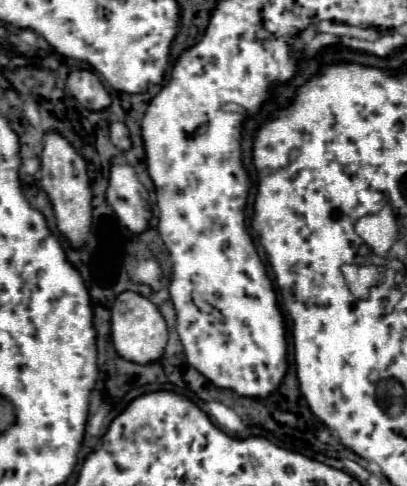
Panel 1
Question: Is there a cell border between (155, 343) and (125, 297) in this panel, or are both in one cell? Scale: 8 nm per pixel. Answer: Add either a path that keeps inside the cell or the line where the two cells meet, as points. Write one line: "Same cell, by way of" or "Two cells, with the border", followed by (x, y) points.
Same cell, by way of (158, 338), (147, 314)

